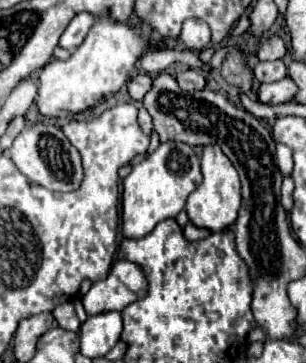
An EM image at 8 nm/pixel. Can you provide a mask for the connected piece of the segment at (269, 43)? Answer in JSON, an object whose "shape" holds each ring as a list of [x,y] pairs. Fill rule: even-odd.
{"shape":[[[272,36],[268,40],[262,42],[262,46],[258,48],[258,58],[260,60],[278,60],[286,56],[286,44],[280,36]]]}

